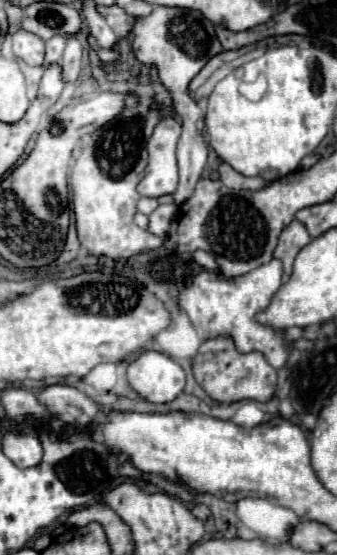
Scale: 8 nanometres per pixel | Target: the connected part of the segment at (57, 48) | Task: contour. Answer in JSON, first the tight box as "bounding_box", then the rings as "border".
{"bounding_box":[44,35,66,65],"border":[[[58,35],[58,37],[48,39],[46,41],[46,61],[44,61],[44,65],[56,65],[56,63],[60,63],[64,47],[66,47],[66,37]]]}

